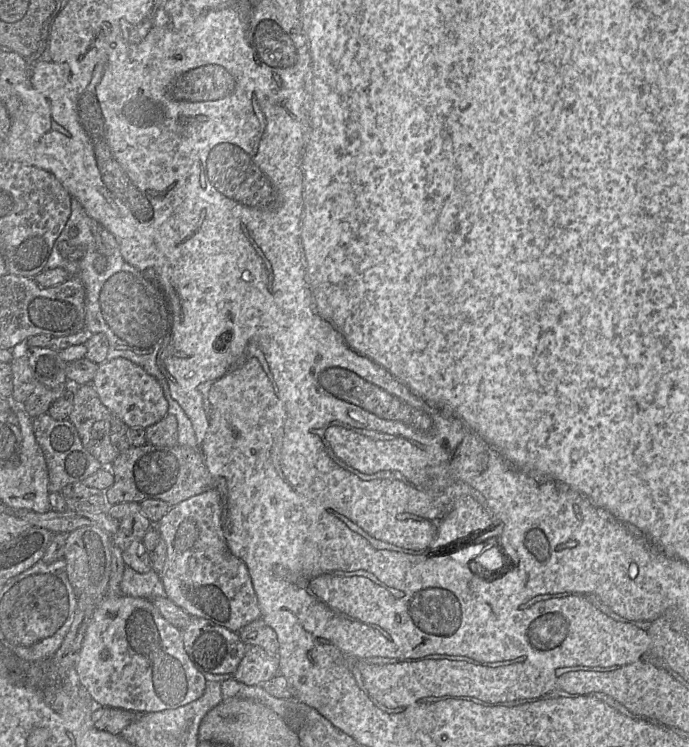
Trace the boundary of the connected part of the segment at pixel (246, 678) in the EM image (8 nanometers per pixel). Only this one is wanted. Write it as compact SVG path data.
M247 645L244 657L232 677L246 685L260 685L279 674L276 657L265 652L261 647Z

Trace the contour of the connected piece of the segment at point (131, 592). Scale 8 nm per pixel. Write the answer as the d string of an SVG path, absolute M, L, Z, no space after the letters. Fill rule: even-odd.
M127 565L120 582L120 593L150 601L157 597L167 597L160 575L152 569L147 573L138 573Z

